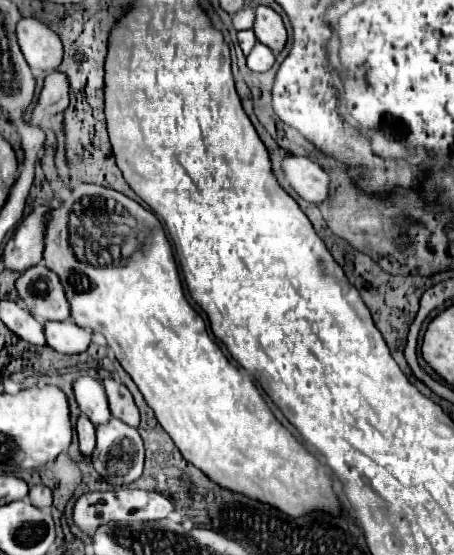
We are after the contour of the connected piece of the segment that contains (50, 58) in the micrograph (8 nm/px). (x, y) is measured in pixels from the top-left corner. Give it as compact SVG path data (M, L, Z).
M22 18L16 24L16 38L32 70L48 72L62 62L60 38L36 18Z

